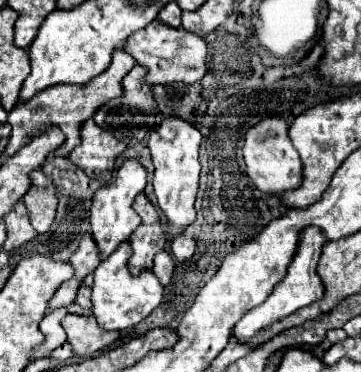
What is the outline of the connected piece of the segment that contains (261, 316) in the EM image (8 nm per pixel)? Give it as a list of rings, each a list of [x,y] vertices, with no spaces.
[[[304,227],[300,231],[300,241],[298,241],[298,249],[288,265],[288,273],[286,277],[280,281],[280,285],[276,285],[276,289],[272,291],[272,295],[262,303],[258,305],[256,309],[248,311],[232,329],[232,337],[238,341],[238,343],[248,343],[260,329],[266,329],[268,325],[276,323],[278,319],[298,311],[298,307],[304,307],[304,305],[310,305],[314,301],[318,301],[322,297],[322,281],[320,281],[320,275],[316,273],[316,265],[318,265],[318,259],[320,259],[320,253],[322,253],[322,247],[326,243],[326,237],[324,233],[320,231],[320,227]]]

